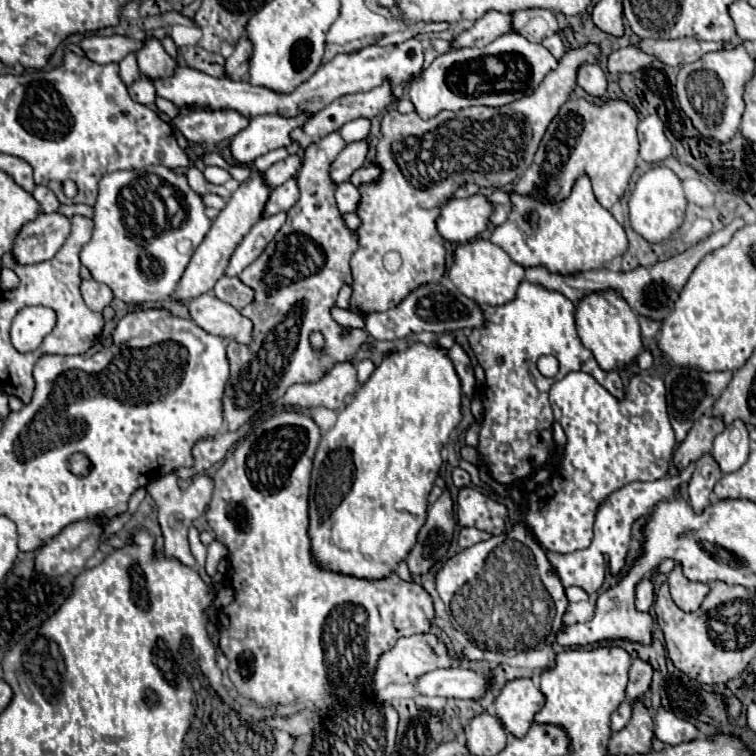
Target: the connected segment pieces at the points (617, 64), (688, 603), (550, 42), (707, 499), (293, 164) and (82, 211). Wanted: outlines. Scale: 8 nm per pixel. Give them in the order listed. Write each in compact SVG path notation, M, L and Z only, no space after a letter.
M629 45L625 49L619 49L611 53L607 67L611 73L635 73L637 69L643 69L653 63L655 57L649 57L649 53L637 49L635 45Z
M675 565L675 569L669 573L667 577L669 581L669 589L671 589L671 597L675 601L675 605L681 609L681 611L697 611L699 605L703 603L703 599L707 597L709 593L709 585L705 583L693 583L689 581L683 571L681 571L681 565Z
M557 33L551 35L551 37L547 37L541 45L543 45L553 57L557 57L557 59L561 59L563 53L565 53L565 45L563 45L563 41L561 41L561 37L559 37Z
M703 455L697 461L695 473L689 481L689 503L695 513L703 513L703 509L711 503L711 491L719 479L721 479L719 465L711 455Z
M289 155L285 161L277 161L273 163L267 171L259 171L265 185L269 185L269 189L279 187L281 183L285 183L289 177L293 177L301 167L301 159L297 155Z
M61 205L59 209L63 215L85 215L85 217L93 217L93 207L89 205Z

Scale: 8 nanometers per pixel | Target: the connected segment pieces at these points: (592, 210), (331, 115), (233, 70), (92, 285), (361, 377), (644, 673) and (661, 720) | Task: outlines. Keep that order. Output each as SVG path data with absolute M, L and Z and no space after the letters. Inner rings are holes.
M581 177L571 195L555 205L543 205L533 197L511 193L513 211L509 219L495 227L491 243L499 245L517 265L545 265L549 273L581 273L581 269L601 269L613 257L627 251L627 237L615 217L599 205L587 177Z
M383 81L377 89L371 89L367 93L355 93L355 95L343 95L339 97L337 101L329 103L325 109L321 109L319 113L315 113L309 121L305 121L303 127L297 127L293 129L291 137L295 143L299 143L299 147L309 147L311 143L317 143L321 137L325 137L327 133L331 131L337 131L341 129L347 121L353 121L357 117L365 117L365 119L373 119L377 117L379 113L383 113L387 107L391 107L395 103L395 97L393 97L393 87L389 85L389 81Z
M243 35L235 43L235 51L231 57L225 59L225 75L233 81L243 81L247 79L247 69L249 69L249 57L251 57L251 41Z
M93 279L81 283L81 293L83 293L87 307L97 311L97 313L101 313L113 301L113 291L107 285L97 283Z
M365 359L365 361L361 361L361 363L357 363L357 381L359 381L359 385L363 385L367 379L369 379L369 375L373 373L373 361L371 359Z
M635 659L631 663L631 669L629 669L629 685L627 685L627 701L633 705L635 701L641 701L645 697L645 693L649 691L649 683L651 683L651 675L653 675L653 669L649 663L641 661L641 659Z
M659 707L655 711L655 737L667 745L679 745L685 741L697 739L699 731L685 719L679 719L675 713Z

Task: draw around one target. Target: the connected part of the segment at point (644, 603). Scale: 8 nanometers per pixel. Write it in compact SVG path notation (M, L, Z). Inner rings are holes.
M645 577L639 585L637 585L637 597L635 597L635 607L637 611L649 611L653 605L653 583L649 577Z

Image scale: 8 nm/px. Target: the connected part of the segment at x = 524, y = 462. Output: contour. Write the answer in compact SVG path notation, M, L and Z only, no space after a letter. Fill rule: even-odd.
M523 281L523 283L519 285L519 289L517 289L517 297L515 297L511 303L501 305L501 307L483 307L483 313L485 313L485 325L483 325L481 329L473 329L473 331L467 335L469 347L471 347L473 355L477 357L477 363L483 367L485 377L487 377L486 389L484 389L484 394L482 394L483 423L481 423L481 433L479 433L479 445L477 445L477 451L479 451L479 455L481 455L481 459L483 459L483 463L485 463L489 475L491 475L497 483L511 487L511 483L517 483L517 481L525 479L525 477L531 475L539 465L547 463L547 459L549 459L549 455L551 455L551 449L553 449L553 411L551 411L551 405L549 405L549 387L551 387L557 379L563 379L563 377L565 377L567 373L571 373L571 371L585 371L585 373L593 375L595 381L597 381L599 385L603 385L603 387L605 387L615 399L619 399L619 401L623 399L623 383L621 383L619 373L615 373L615 371L611 371L611 373L601 371L599 365L597 365L597 361L595 361L595 357L591 355L591 351L583 347L583 343L581 343L581 339L579 339L579 335L577 335L577 331L575 331L575 305L573 305L563 293L547 291L547 289L539 287L539 285L531 285L529 281ZM541 355L553 355L553 357L557 357L557 361L559 361L559 373L557 373L555 377L547 379L547 377L543 377L543 375L537 371L537 359L539 359Z

